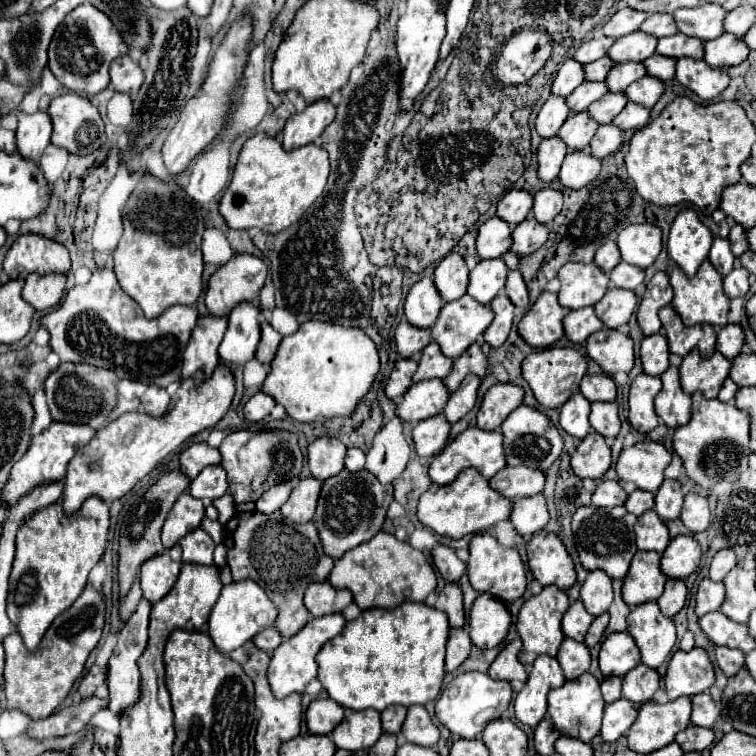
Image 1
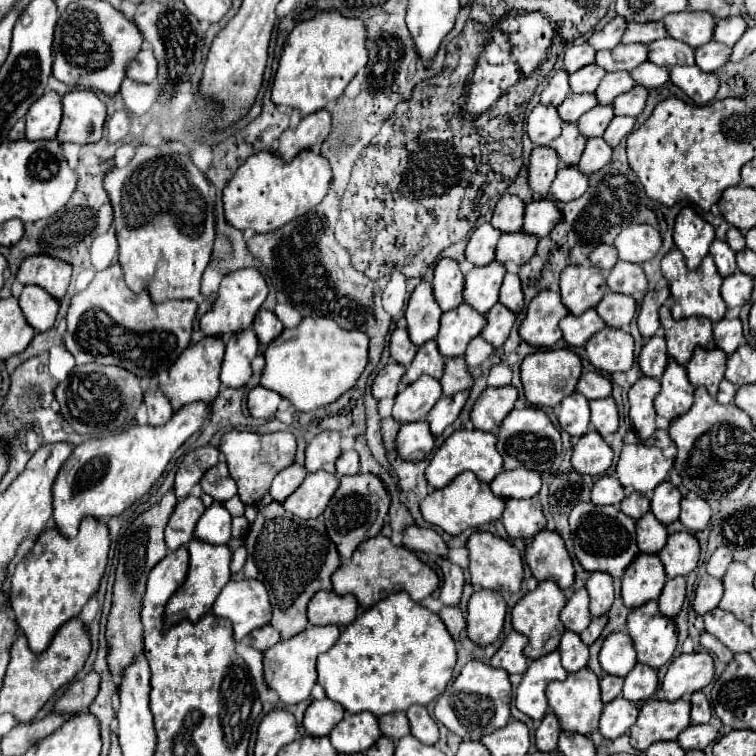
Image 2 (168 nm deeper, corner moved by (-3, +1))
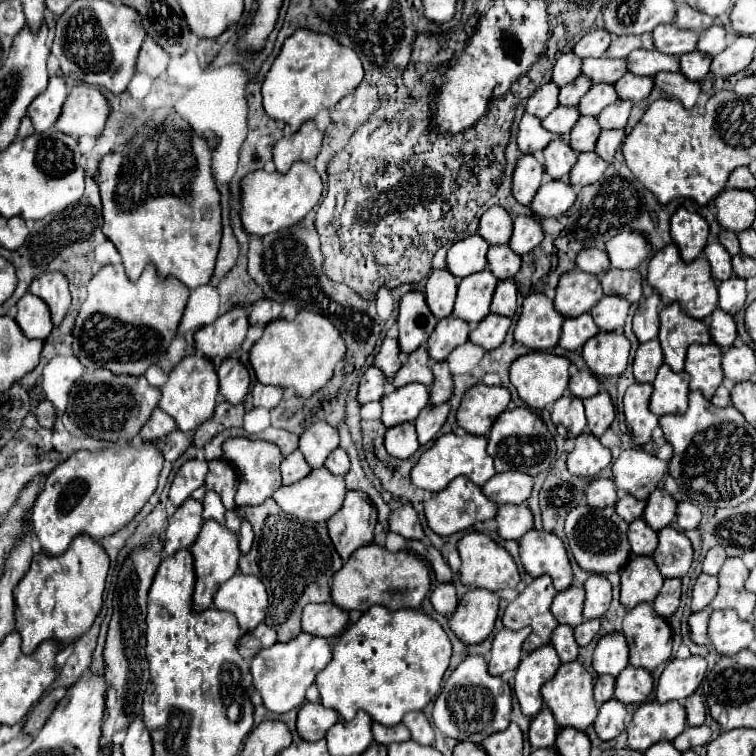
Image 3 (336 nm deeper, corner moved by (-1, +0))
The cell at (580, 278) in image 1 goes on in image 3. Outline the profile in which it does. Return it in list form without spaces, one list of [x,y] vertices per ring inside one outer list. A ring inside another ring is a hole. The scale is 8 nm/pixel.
[[[571,269],[561,275],[553,303],[563,317],[579,317],[591,311],[591,307],[601,297],[603,297],[603,291],[597,275]]]

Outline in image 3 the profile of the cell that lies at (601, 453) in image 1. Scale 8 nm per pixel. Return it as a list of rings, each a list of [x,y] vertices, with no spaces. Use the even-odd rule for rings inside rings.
[[[581,433],[575,439],[575,449],[567,457],[567,469],[575,475],[587,479],[599,475],[611,463],[611,451],[601,445],[601,441],[591,433]]]

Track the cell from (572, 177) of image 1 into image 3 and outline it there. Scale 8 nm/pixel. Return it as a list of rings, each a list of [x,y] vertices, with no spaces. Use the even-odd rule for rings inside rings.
[[[553,179],[541,185],[531,203],[531,211],[539,217],[557,217],[563,215],[573,205],[575,197],[577,193],[571,187],[571,183]]]

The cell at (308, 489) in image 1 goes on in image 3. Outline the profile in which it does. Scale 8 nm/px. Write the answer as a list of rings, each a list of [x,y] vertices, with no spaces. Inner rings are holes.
[[[319,467],[319,469],[313,469],[305,479],[301,479],[299,483],[295,485],[287,485],[287,487],[279,487],[273,495],[275,503],[287,511],[289,515],[295,515],[299,519],[309,519],[309,521],[315,521],[315,523],[321,523],[321,521],[327,521],[331,515],[335,515],[345,499],[345,479],[343,477],[337,477],[333,475],[327,467]]]

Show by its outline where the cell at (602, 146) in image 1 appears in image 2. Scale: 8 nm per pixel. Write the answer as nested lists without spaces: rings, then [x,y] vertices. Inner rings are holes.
[[[591,138],[585,144],[585,152],[577,164],[577,170],[583,172],[585,176],[591,176],[593,172],[601,170],[605,164],[609,164],[611,160],[611,152],[613,148],[609,148],[609,144],[603,138]]]

